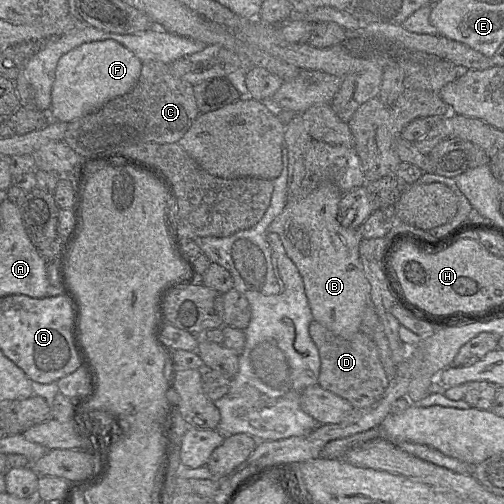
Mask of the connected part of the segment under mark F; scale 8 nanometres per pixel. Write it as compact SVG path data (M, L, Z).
M114 40L84 43L65 53L58 60L51 90L52 116L69 123L102 108L115 97L133 90L142 68L142 62L126 47Z

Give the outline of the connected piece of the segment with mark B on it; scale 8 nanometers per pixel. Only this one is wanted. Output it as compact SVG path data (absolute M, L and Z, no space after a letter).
M321 183L317 188L315 188L311 193L309 193L304 198L289 198L288 196L288 200L283 211L270 224L270 231L278 234L287 256L293 261L303 279L305 294L308 299L313 319L320 323L321 325L323 325L324 327L326 327L335 335L342 338L350 338L352 337L352 335L360 331L360 326L363 320L363 312L368 305L371 305L370 304L371 286L364 274L363 266L361 263L359 246L363 238L359 232L359 228L358 229L345 228L337 220L338 205L342 196L343 192L333 183Z

